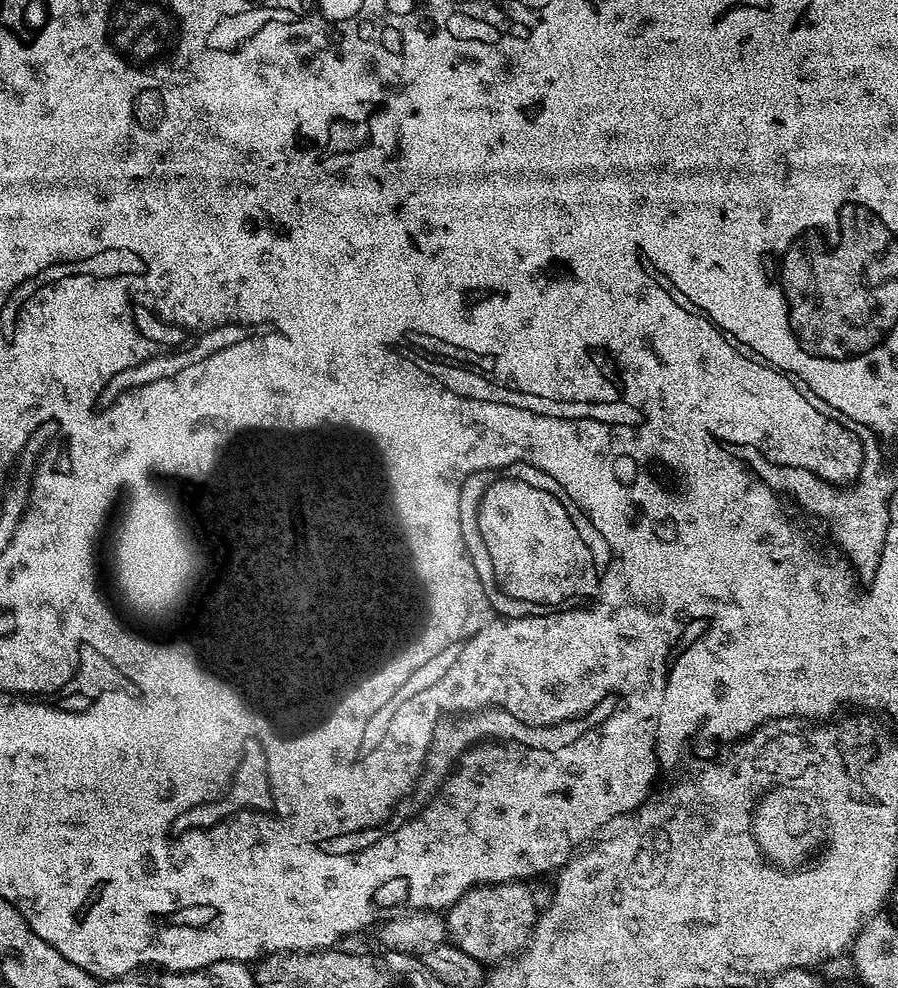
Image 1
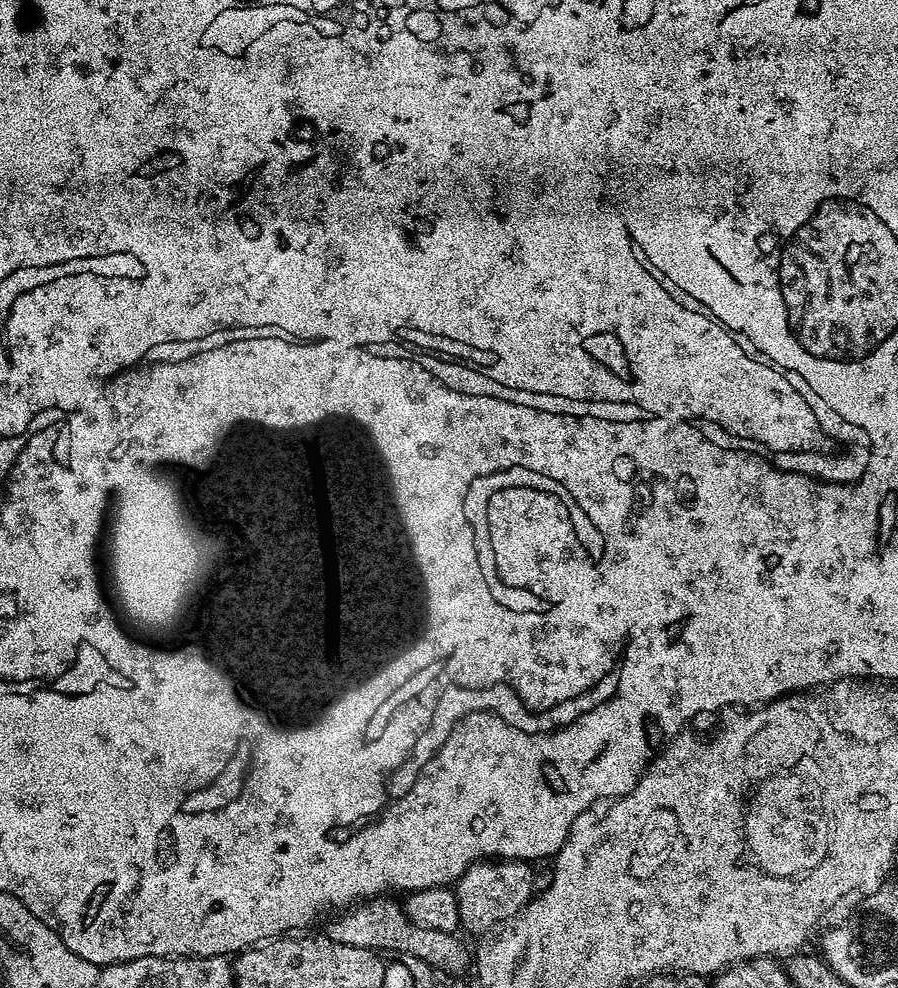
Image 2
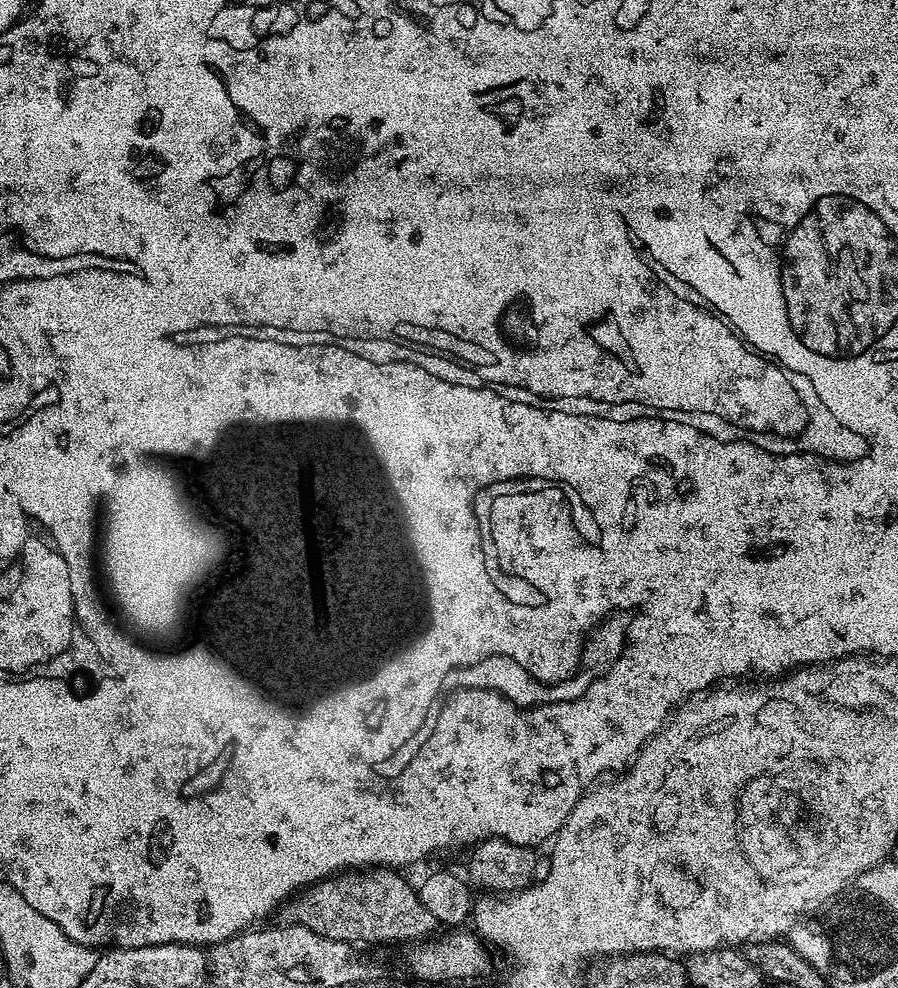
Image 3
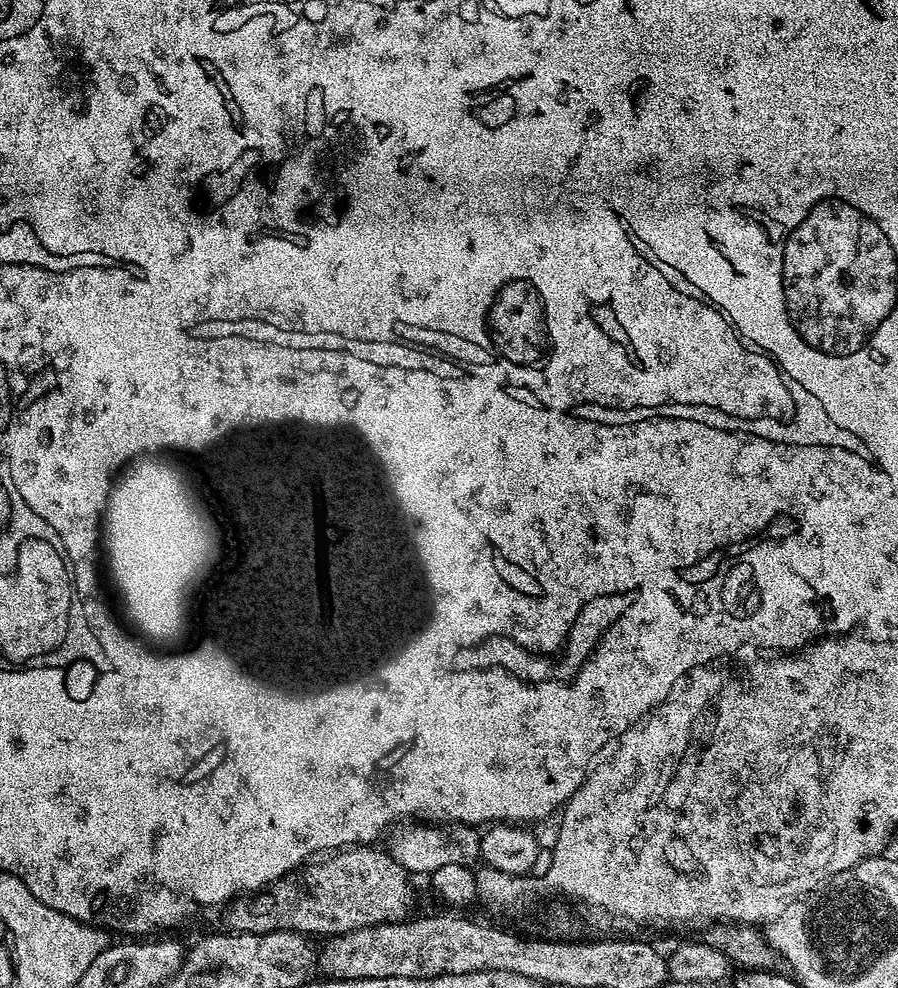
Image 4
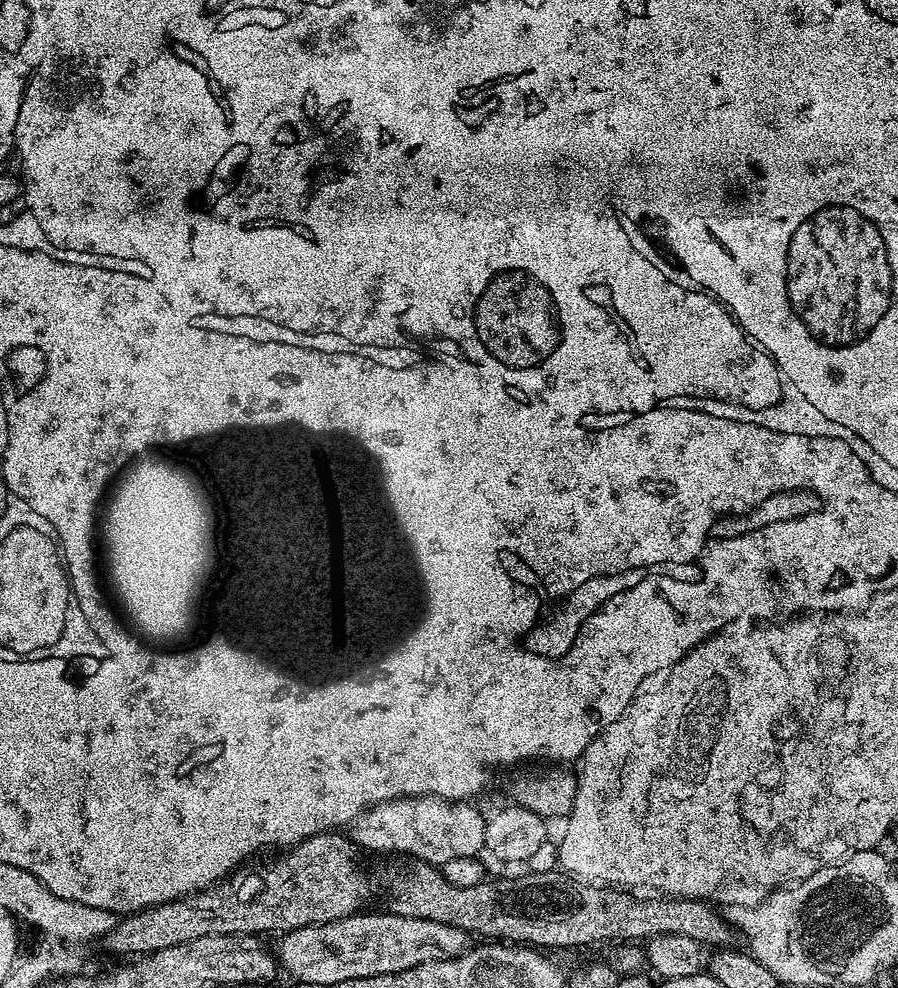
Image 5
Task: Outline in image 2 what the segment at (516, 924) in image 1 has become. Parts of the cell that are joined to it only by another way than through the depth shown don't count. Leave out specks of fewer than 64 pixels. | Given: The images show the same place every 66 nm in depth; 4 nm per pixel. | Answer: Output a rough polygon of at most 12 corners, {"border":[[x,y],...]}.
{"border":[[531,863],[471,864],[454,885],[460,928],[491,933],[534,896]]}

